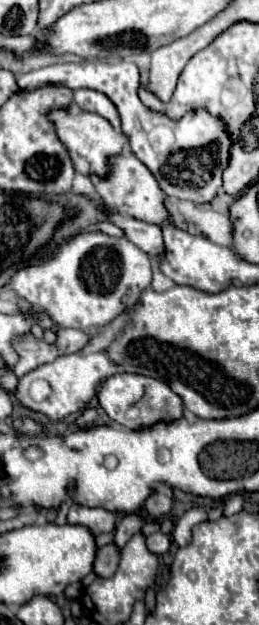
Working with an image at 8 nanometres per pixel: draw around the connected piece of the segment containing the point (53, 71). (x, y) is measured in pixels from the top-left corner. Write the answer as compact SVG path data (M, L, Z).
M70 61L70 63L54 63L48 67L40 67L28 71L18 77L20 89L32 91L44 85L64 85L68 89L94 89L104 93L118 109L122 119L122 131L130 139L132 153L152 171L160 189L176 199L186 199L192 203L210 203L220 185L222 171L228 163L230 153L230 137L226 135L222 123L214 119L208 111L192 111L180 121L166 119L154 111L146 111L138 99L140 73L138 67L130 61L118 63L102 63L102 61Z

